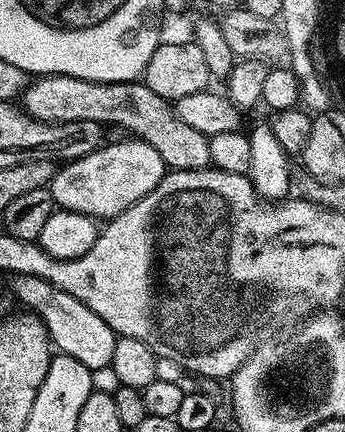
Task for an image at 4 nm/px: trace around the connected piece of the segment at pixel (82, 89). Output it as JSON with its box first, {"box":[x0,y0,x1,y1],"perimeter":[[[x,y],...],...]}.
{"box":[21,74,211,170],"perimeter":[[[64,74],[39,76],[21,95],[22,109],[42,122],[93,120],[104,128],[120,126],[128,135],[140,138],[160,155],[171,170],[205,170],[211,166],[208,135],[185,124],[167,99],[157,96],[141,80],[134,82],[94,82]]]}

